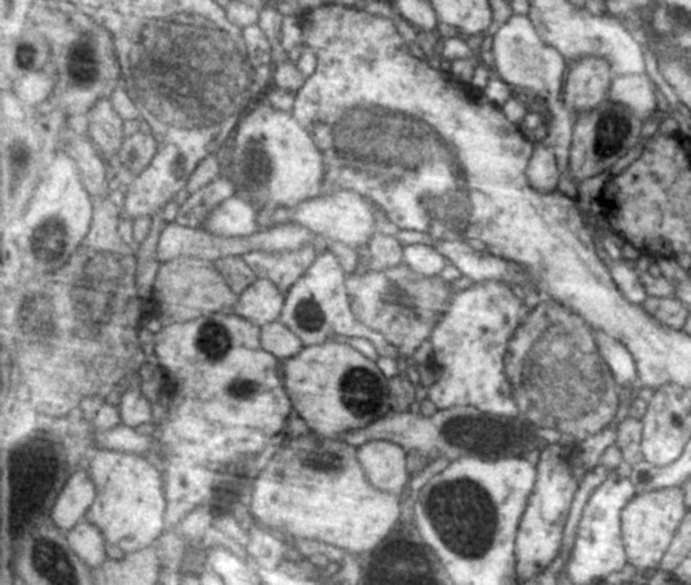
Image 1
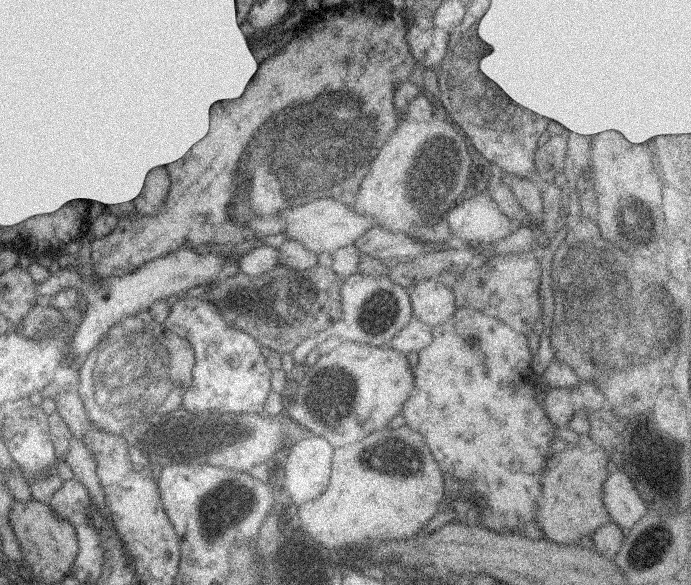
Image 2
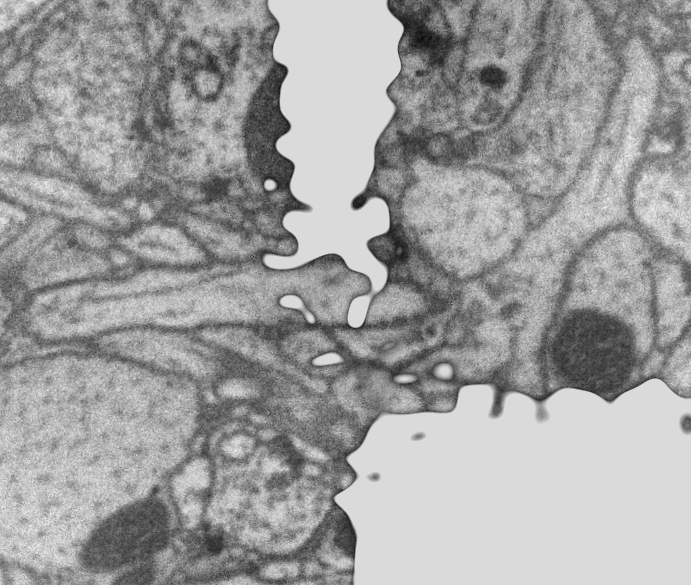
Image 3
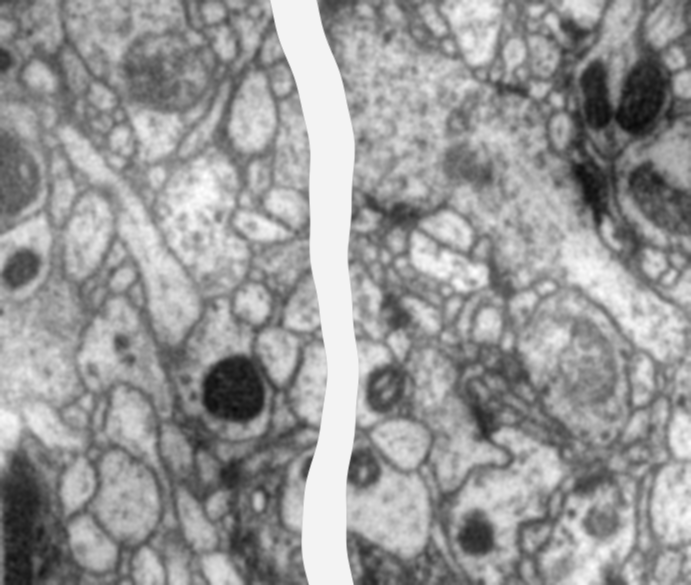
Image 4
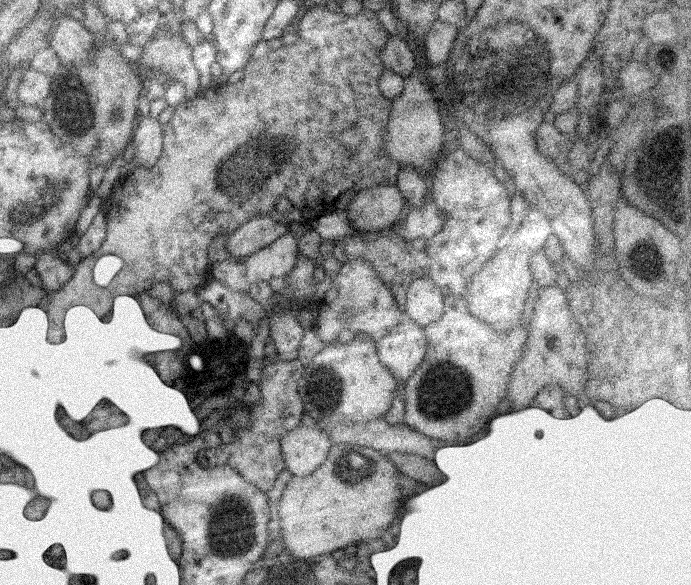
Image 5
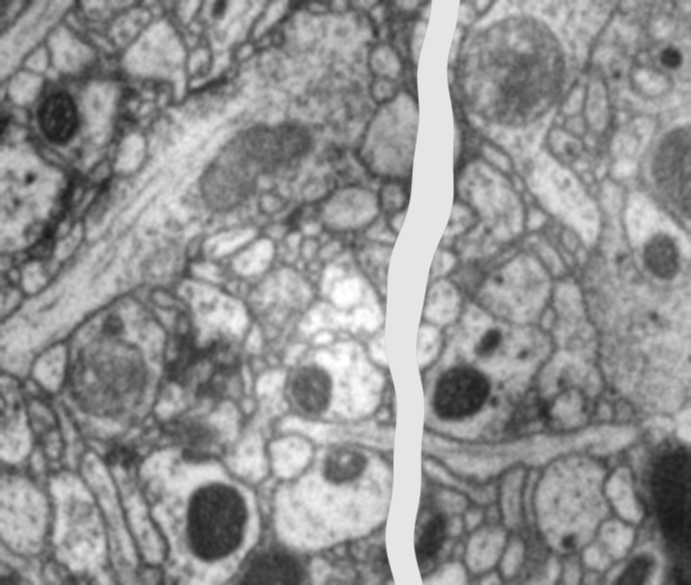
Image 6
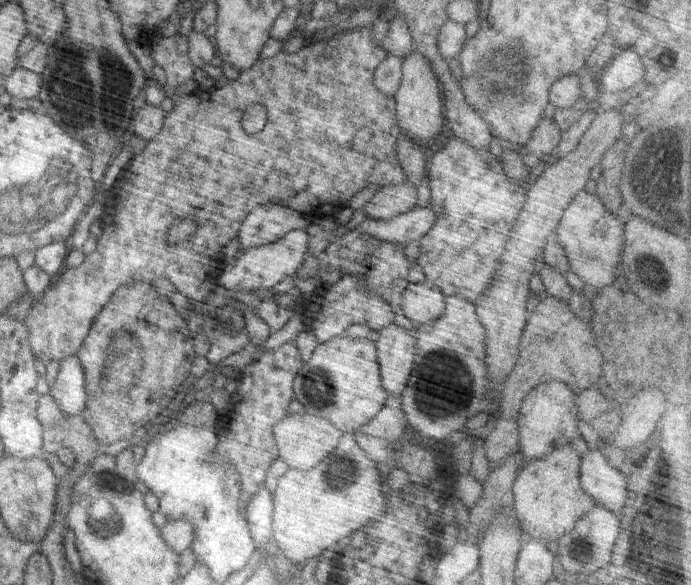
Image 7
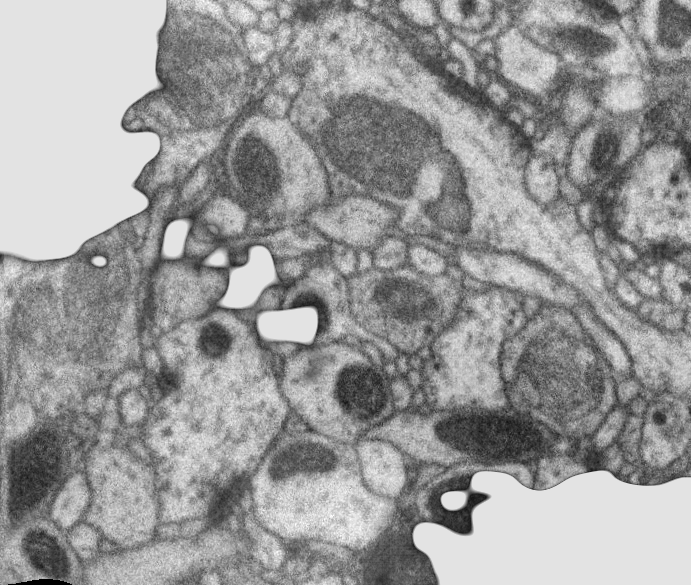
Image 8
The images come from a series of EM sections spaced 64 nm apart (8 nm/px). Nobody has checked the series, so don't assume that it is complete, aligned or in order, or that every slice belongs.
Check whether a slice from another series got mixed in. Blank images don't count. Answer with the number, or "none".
3

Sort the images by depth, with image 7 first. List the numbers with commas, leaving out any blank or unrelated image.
7, 4, 5, 6, 1, 8, 2

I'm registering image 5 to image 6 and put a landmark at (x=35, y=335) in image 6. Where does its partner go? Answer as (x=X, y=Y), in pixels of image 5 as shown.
(x=53, y=336)

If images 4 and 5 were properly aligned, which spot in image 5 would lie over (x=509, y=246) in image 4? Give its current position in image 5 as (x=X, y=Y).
(x=197, y=247)

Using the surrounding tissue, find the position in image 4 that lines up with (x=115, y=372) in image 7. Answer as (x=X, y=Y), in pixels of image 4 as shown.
(x=596, y=370)

